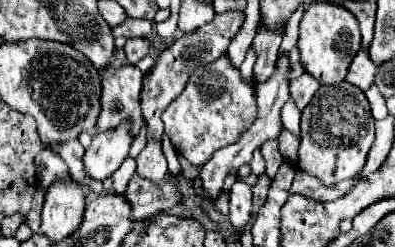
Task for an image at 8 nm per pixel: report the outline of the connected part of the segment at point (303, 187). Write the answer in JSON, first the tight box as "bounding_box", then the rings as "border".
{"bounding_box":[290,172,356,200],"border":[[[296,172],[290,194],[302,194],[312,200],[336,200],[336,198],[342,198],[354,186],[354,182],[356,182],[356,178],[338,182],[336,186],[326,186],[324,182],[320,182],[318,178],[314,178],[306,172]]]}

